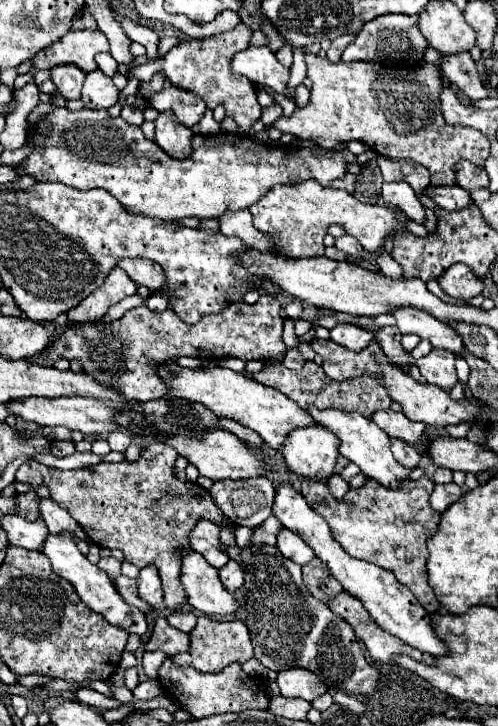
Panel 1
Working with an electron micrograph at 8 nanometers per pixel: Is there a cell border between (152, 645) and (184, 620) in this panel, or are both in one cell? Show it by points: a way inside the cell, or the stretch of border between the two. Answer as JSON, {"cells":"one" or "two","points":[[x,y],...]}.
{"cells":"two","points":[[166,614],[166,619],[168,620],[168,623],[172,625],[173,628],[179,629],[181,632],[188,634]]}

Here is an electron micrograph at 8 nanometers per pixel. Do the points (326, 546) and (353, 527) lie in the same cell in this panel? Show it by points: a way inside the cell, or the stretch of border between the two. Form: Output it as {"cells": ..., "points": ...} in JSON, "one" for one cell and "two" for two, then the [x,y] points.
{"cells":"two","points":[[303,496],[308,505],[328,522],[332,537],[350,557],[373,563],[387,571]]}

